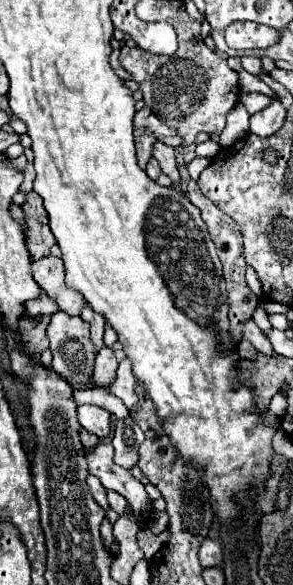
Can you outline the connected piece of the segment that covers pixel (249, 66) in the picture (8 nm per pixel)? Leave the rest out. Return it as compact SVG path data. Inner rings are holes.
M244 56L244 58L242 58L242 68L244 68L246 72L250 72L252 76L256 76L256 78L260 78L262 74L266 74L266 72L264 72L264 68L262 68L262 62L260 62L260 58Z

